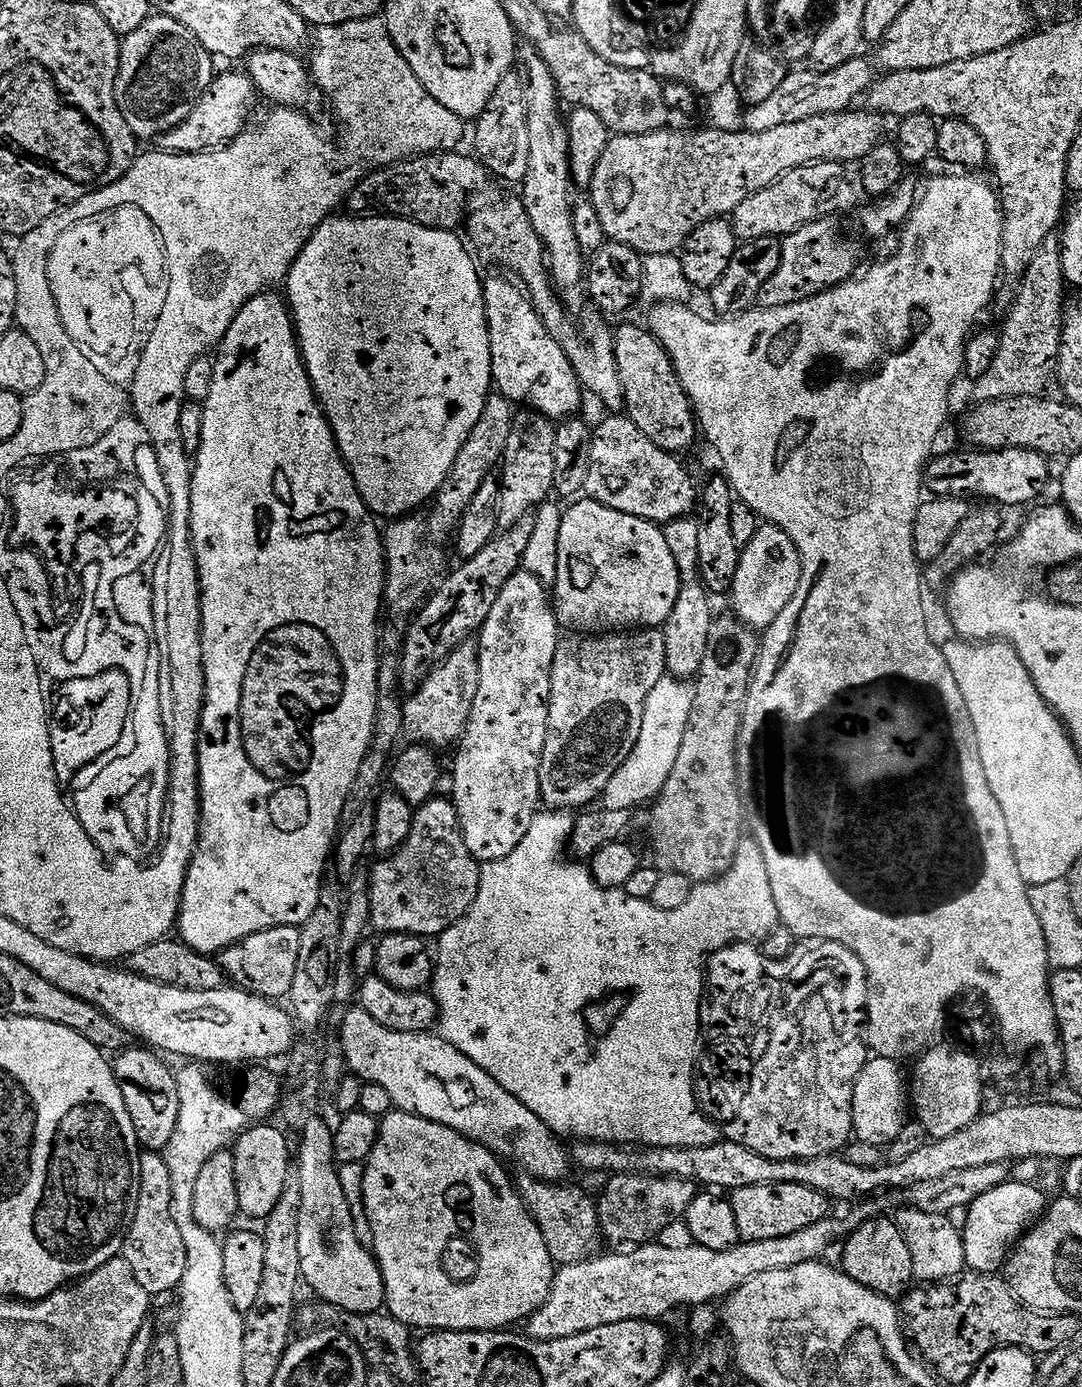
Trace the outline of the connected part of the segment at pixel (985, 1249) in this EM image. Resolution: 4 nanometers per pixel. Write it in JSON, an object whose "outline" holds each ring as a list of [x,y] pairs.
{"outline":[[[1005,1182],[1003,1184],[998,1185],[997,1188],[995,1188],[994,1190],[990,1190],[986,1194],[982,1194],[980,1197],[978,1197],[974,1201],[973,1204],[968,1205],[966,1209],[966,1215],[968,1215],[968,1217],[966,1217],[964,1220],[964,1260],[966,1263],[969,1264],[970,1267],[973,1268],[973,1269],[972,1268],[969,1268],[969,1269],[971,1269],[971,1271],[976,1274],[984,1274],[980,1272],[994,1271],[995,1268],[998,1267],[999,1264],[1003,1262],[1004,1251],[1007,1250],[1008,1244],[1014,1243],[1015,1240],[1019,1238],[1020,1231],[1022,1231],[1021,1232],[1021,1236],[1022,1236],[1022,1233],[1025,1231],[1025,1229],[1029,1227],[1029,1225],[1027,1226],[1027,1224],[1030,1223],[1031,1220],[1034,1219],[1035,1216],[1039,1214],[1039,1212],[1040,1212],[1040,1192],[1039,1190],[1036,1188],[1031,1188],[1031,1186],[1028,1184],[1011,1184],[1011,1182]]]}

